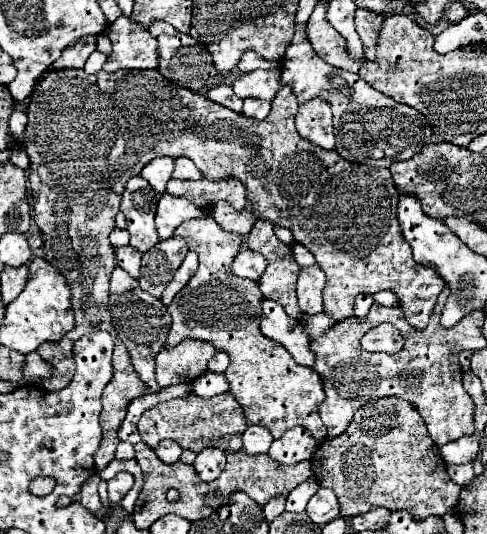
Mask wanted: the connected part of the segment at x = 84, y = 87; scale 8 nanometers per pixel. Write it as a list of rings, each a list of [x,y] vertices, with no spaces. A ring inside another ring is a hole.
[[[68,68],[68,70],[54,70],[54,72],[48,72],[48,74],[38,82],[36,90],[32,92],[32,102],[30,102],[30,106],[28,106],[28,126],[26,126],[26,134],[24,134],[24,140],[22,140],[22,146],[24,146],[24,150],[26,150],[28,156],[30,156],[30,190],[32,190],[32,198],[34,198],[34,200],[32,200],[32,210],[34,210],[34,220],[36,220],[40,232],[42,232],[44,238],[46,238],[46,242],[44,242],[44,258],[46,258],[62,276],[66,276],[66,280],[68,280],[68,284],[70,284],[70,288],[72,288],[72,308],[74,308],[74,314],[76,314],[76,326],[74,326],[74,330],[70,330],[60,342],[54,342],[54,344],[48,344],[48,342],[46,342],[46,344],[42,344],[42,346],[38,348],[38,354],[40,354],[48,364],[52,364],[52,368],[54,368],[54,376],[52,376],[50,380],[42,378],[42,386],[44,386],[46,390],[52,390],[52,392],[54,392],[54,390],[66,388],[68,382],[72,382],[72,376],[74,376],[74,358],[72,358],[72,346],[74,346],[74,342],[80,340],[82,334],[94,332],[94,328],[110,332],[115,344],[112,355],[114,374],[112,382],[106,386],[106,390],[104,390],[104,394],[102,394],[102,406],[104,406],[104,410],[102,410],[102,414],[100,414],[100,426],[102,426],[104,438],[102,438],[100,448],[98,448],[98,452],[96,452],[96,456],[94,456],[94,464],[96,464],[96,470],[98,470],[98,472],[104,470],[104,468],[114,460],[116,444],[120,442],[120,440],[118,440],[118,428],[120,428],[120,424],[122,424],[122,420],[124,420],[124,416],[126,416],[126,408],[128,408],[130,400],[134,400],[134,396],[142,396],[142,392],[148,392],[146,384],[142,384],[142,380],[140,380],[140,378],[136,376],[136,372],[134,372],[134,366],[132,366],[132,362],[130,362],[130,354],[128,354],[126,347],[120,340],[117,340],[116,330],[114,326],[112,326],[112,318],[110,318],[110,312],[108,312],[110,272],[112,272],[112,270],[116,268],[116,264],[118,264],[118,260],[116,260],[116,256],[114,256],[114,246],[110,244],[108,236],[110,236],[110,232],[112,232],[114,226],[116,226],[116,224],[114,224],[114,216],[116,216],[118,210],[120,210],[120,196],[122,196],[122,192],[124,192],[124,188],[126,188],[126,182],[128,182],[132,176],[138,176],[140,170],[142,170],[150,160],[154,160],[156,156],[170,156],[170,158],[182,158],[182,156],[184,156],[184,158],[190,158],[190,160],[198,166],[198,170],[200,170],[206,178],[210,178],[210,180],[224,180],[224,178],[236,178],[236,180],[240,180],[240,182],[244,184],[244,188],[246,188],[246,200],[250,200],[250,208],[234,210],[228,202],[220,202],[220,204],[214,208],[214,212],[212,212],[214,220],[216,220],[224,230],[238,232],[238,234],[242,234],[242,236],[246,236],[246,234],[250,232],[250,228],[254,226],[254,222],[256,222],[258,218],[264,218],[264,220],[272,222],[274,226],[288,228],[288,230],[292,232],[292,236],[294,236],[294,242],[306,246],[306,248],[314,254],[316,264],[318,264],[318,266],[324,270],[324,274],[326,274],[324,314],[328,314],[330,318],[334,318],[334,322],[340,322],[340,320],[346,320],[346,318],[352,316],[354,298],[356,298],[360,292],[376,294],[376,292],[380,292],[380,290],[392,290],[392,292],[396,292],[398,298],[400,298],[400,308],[404,310],[406,320],[408,320],[414,328],[426,328],[428,318],[430,318],[430,312],[432,312],[432,308],[434,308],[434,304],[436,304],[436,298],[438,298],[438,294],[442,292],[442,288],[444,288],[446,284],[444,284],[442,280],[438,280],[436,272],[430,272],[428,266],[422,266],[422,264],[414,262],[414,258],[412,258],[410,244],[406,244],[406,238],[402,236],[402,230],[400,230],[400,224],[398,224],[398,196],[400,196],[400,192],[398,192],[398,188],[396,188],[396,184],[394,184],[394,180],[392,180],[392,176],[390,176],[390,170],[388,170],[388,168],[372,168],[372,166],[368,168],[368,166],[362,166],[362,164],[346,162],[344,158],[340,158],[338,152],[334,152],[334,150],[322,150],[322,148],[318,148],[318,146],[314,146],[314,144],[302,140],[302,136],[298,136],[298,132],[296,132],[296,128],[294,128],[294,116],[296,116],[296,112],[298,112],[298,102],[296,102],[296,96],[292,94],[290,88],[282,88],[282,90],[278,92],[278,96],[272,100],[272,110],[270,110],[270,114],[268,114],[266,120],[254,120],[254,118],[248,118],[248,116],[244,116],[244,114],[236,114],[236,112],[232,112],[232,110],[228,110],[228,108],[222,108],[222,106],[210,102],[206,96],[200,96],[198,92],[192,92],[192,90],[188,90],[188,88],[180,88],[180,86],[176,86],[176,84],[170,84],[164,76],[160,76],[158,70],[142,70],[142,72],[138,72],[138,70],[134,70],[134,72],[130,72],[130,70],[118,70],[118,72],[112,72],[112,74],[100,70],[98,74],[92,74],[92,76],[88,76],[84,70],[74,70],[74,68]]]

